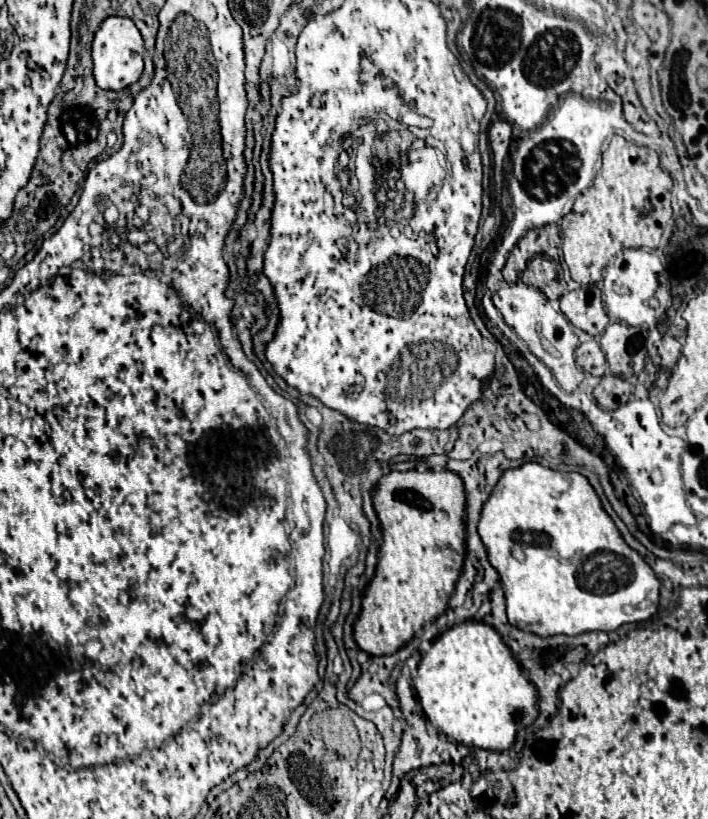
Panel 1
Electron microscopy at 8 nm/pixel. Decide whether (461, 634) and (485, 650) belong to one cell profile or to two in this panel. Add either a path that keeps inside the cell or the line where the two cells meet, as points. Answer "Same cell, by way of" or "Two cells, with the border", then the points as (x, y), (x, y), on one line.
Same cell, by way of (473, 647)

